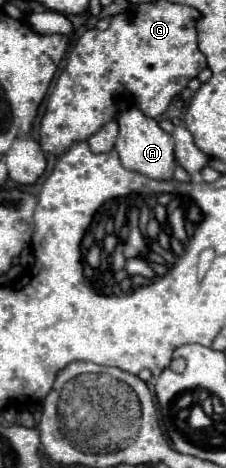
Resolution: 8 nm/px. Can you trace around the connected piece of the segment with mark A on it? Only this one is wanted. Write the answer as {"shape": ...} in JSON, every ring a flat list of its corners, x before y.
{"shape":[[120,105,116,121,118,121,120,131,118,131,114,149,120,155,122,165,130,171,138,171,138,173,152,177,152,179,170,179,172,173,174,173,174,167,176,167,172,137,166,131,162,131,154,119,146,117,136,107]]}

